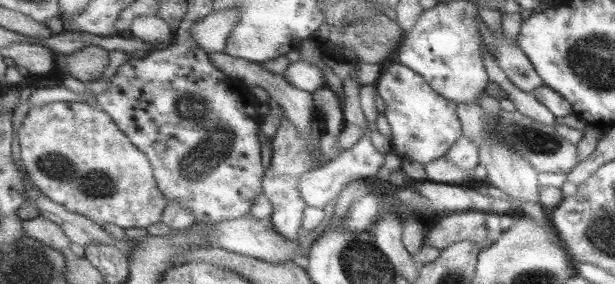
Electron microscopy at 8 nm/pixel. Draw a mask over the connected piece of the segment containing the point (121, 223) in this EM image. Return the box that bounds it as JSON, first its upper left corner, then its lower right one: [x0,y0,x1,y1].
[17,101,168,229]

